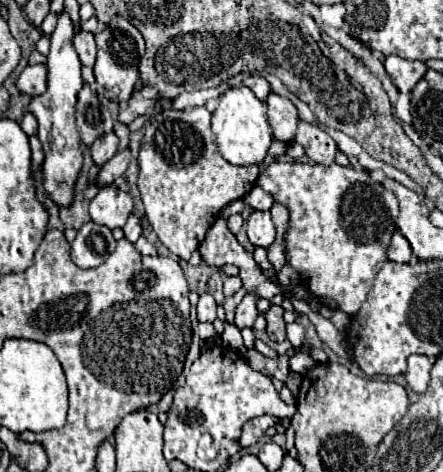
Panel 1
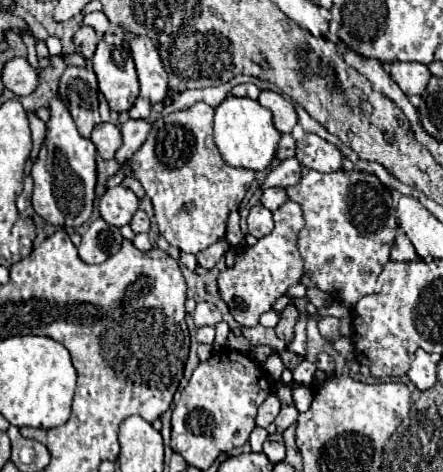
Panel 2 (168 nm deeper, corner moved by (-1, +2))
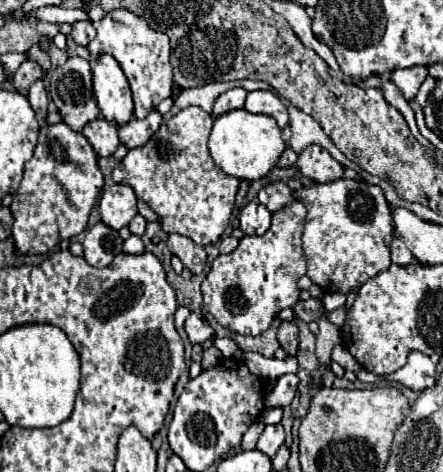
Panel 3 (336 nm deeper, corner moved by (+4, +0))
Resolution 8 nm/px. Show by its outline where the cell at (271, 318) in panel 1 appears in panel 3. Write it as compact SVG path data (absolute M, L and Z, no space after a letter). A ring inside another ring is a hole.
M283 321L279 327L279 343L283 347L283 351L287 355L295 355L297 353L297 345L299 345L299 335L297 335L297 325L293 321Z

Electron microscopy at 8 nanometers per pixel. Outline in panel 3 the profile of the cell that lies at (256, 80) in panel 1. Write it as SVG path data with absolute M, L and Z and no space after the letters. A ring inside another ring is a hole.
M239 87L225 91L223 95L219 95L219 99L217 99L215 105L213 105L215 117L225 115L225 113L229 113L229 111L233 111L233 109L241 109L245 97L247 97L247 91L245 91L245 89L239 89Z

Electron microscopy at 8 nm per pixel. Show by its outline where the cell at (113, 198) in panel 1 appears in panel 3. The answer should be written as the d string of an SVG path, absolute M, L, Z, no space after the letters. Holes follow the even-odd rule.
M115 183L107 187L99 199L101 219L111 229L127 227L129 221L137 215L137 199L135 191L129 185Z

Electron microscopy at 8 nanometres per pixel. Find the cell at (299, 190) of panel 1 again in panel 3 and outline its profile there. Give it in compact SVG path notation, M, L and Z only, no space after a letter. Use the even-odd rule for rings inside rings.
M353 179L315 183L293 193L307 207L303 251L307 257L307 275L325 293L351 293L367 279L391 265L389 247L393 241L391 207L377 185Z

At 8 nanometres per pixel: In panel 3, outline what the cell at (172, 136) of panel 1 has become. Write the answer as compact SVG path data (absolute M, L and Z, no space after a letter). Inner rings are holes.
M187 107L167 119L143 147L129 153L113 169L113 181L131 185L159 217L167 233L179 233L197 245L217 243L231 219L239 179L225 175L211 159L208 139L213 117L199 107Z

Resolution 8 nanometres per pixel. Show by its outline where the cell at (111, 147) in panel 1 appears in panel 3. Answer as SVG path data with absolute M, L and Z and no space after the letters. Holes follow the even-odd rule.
M103 117L89 121L83 131L81 131L87 141L91 143L91 147L95 149L95 153L99 157L111 157L119 145L119 137L117 137L117 127L111 125L109 121L105 121Z

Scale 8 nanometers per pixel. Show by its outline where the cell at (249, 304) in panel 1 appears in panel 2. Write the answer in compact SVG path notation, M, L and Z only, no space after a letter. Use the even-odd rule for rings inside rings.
M286 201L276 213L274 213L276 227L270 235L260 239L254 247L248 247L246 253L236 257L236 263L232 269L226 269L218 277L222 299L228 303L232 317L242 327L254 327L258 325L258 317L266 311L270 311L272 303L286 293L286 289L300 281L302 277L302 257L296 247L296 239L300 229L304 227L300 205L294 201Z

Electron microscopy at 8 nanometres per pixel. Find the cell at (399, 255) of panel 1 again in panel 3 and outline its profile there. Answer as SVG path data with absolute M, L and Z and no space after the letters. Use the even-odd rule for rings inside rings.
M395 239L391 245L391 261L395 265L409 265L413 261L411 251L405 247L405 243L401 239Z

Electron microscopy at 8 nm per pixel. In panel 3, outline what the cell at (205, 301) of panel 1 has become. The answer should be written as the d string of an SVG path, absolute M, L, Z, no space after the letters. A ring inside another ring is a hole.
M191 313L189 319L185 321L185 333L187 333L191 345L195 345L195 343L201 345L201 343L205 343L207 339L213 337L213 329L211 329L211 325L205 323L203 317L197 315L197 313Z

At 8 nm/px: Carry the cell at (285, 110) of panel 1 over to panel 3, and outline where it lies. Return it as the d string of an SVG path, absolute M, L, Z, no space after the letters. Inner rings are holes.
M251 91L251 93L247 93L243 109L249 113L273 117L279 127L285 127L289 123L287 107L283 105L283 101L273 91Z

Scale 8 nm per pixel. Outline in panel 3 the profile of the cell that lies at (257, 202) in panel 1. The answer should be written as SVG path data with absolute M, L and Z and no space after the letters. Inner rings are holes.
M275 181L275 183L269 183L265 185L261 191L259 191L259 201L271 211L279 211L283 207L287 207L291 201L295 201L291 189L287 187L287 183L283 181Z

